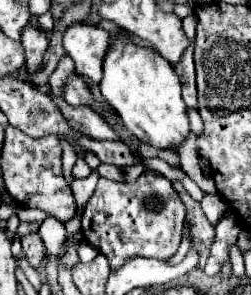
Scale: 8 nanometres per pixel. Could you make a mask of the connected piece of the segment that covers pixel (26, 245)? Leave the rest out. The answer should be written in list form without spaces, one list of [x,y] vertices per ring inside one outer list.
[[[30,233],[30,235],[22,237],[22,249],[24,249],[24,253],[26,253],[28,263],[30,263],[32,267],[40,267],[42,259],[44,259],[44,253],[46,253],[40,235],[38,235],[38,233]]]

